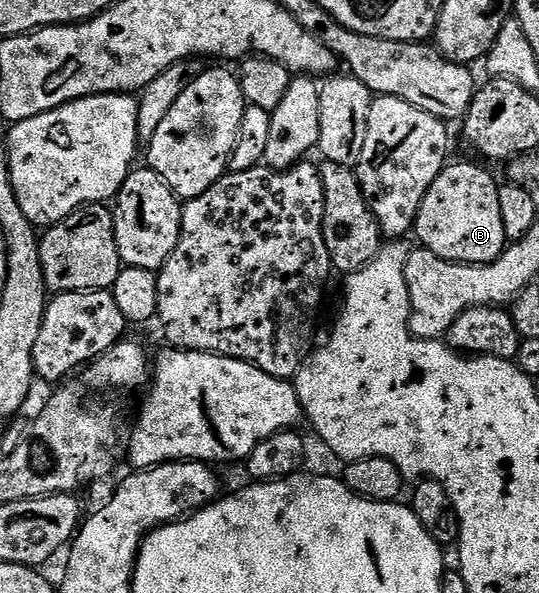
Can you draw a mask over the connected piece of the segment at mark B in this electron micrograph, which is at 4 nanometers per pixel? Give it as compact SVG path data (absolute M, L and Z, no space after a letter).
M447 164L442 174L428 187L428 195L424 195L424 203L420 203L418 218L413 232L418 233L417 244L421 248L432 251L440 259L455 261L461 265L487 265L498 258L507 247L504 235L504 219L500 219L499 182L486 169L478 165Z

